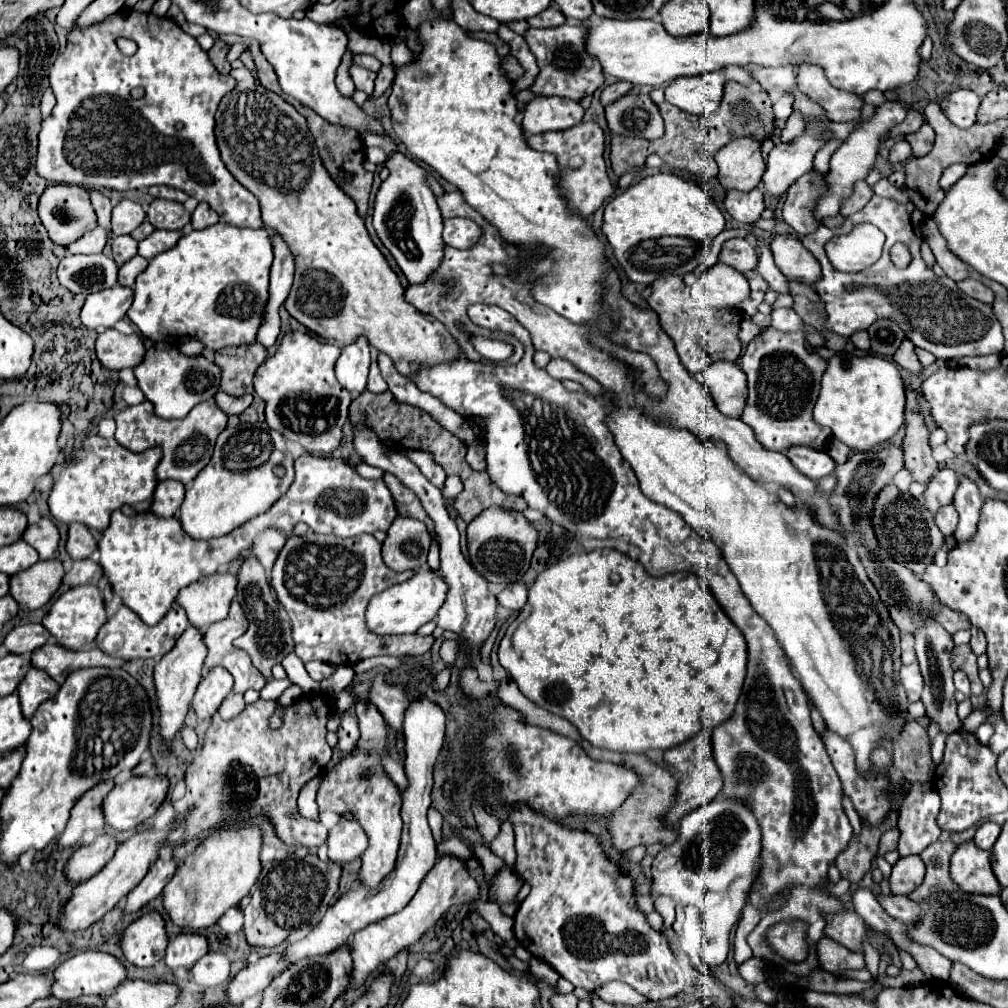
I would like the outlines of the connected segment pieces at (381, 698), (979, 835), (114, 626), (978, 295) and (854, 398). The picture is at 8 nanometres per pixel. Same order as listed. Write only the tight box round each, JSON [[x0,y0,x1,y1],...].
[[370,673,410,755],[974,821,1000,849],[96,605,188,659],[958,279,994,303],[814,357,906,451]]

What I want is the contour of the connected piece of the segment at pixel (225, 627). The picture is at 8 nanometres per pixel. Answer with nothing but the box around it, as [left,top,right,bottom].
[202,601,266,693]

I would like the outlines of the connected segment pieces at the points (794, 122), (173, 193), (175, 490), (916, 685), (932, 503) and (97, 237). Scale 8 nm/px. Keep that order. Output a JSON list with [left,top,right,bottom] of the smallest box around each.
[[780,111,805,143],[148,187,188,203],[150,481,184,517],[900,663,924,701],[926,469,958,515],[66,227,106,255]]

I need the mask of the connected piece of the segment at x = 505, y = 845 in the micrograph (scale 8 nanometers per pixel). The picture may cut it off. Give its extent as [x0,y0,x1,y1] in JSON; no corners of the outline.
[490,821,516,867]

